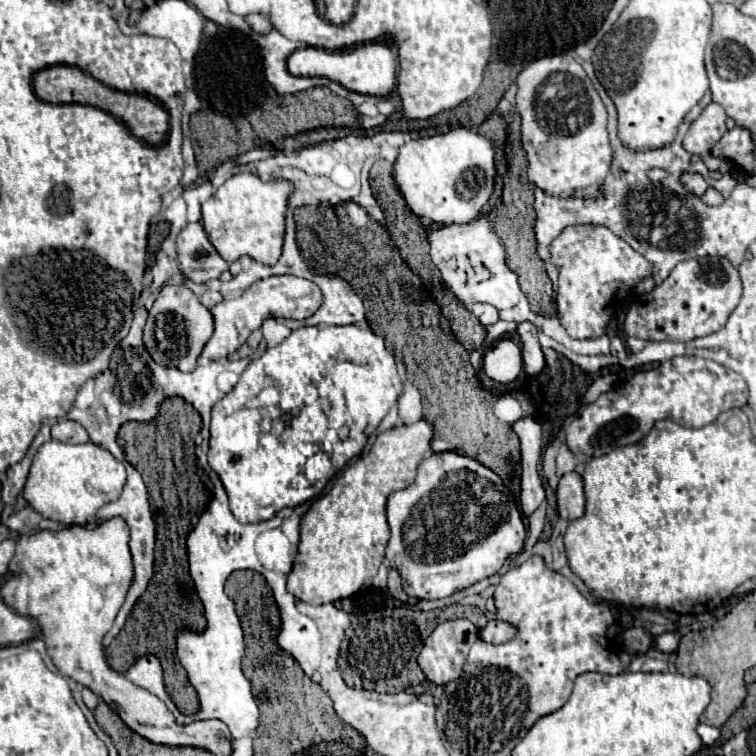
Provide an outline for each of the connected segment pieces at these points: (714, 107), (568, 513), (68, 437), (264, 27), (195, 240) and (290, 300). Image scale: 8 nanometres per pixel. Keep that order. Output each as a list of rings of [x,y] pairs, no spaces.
[[[710,103],[700,117],[690,125],[682,145],[688,153],[698,153],[702,157],[706,157],[710,153],[710,149],[714,147],[714,143],[728,131],[726,129],[726,111],[718,105],[718,103]]]
[[[572,471],[572,473],[564,473],[560,483],[558,483],[558,515],[572,521],[572,519],[580,519],[584,515],[584,481],[582,477]]]
[[[62,419],[56,425],[52,425],[52,439],[62,443],[88,443],[88,431],[78,423],[70,419]]]
[[[248,15],[246,21],[248,21],[250,27],[252,27],[254,31],[258,31],[258,33],[266,33],[266,31],[272,29],[268,17],[264,17],[264,15]]]
[[[188,223],[176,237],[178,269],[186,279],[194,283],[206,283],[218,279],[222,271],[228,269],[228,263],[218,255],[202,223]]]
[[[278,275],[252,283],[242,295],[234,299],[224,299],[216,307],[212,307],[214,317],[214,335],[206,343],[202,357],[210,361],[218,361],[228,357],[236,349],[240,349],[248,335],[254,329],[260,329],[266,319],[308,319],[322,305],[322,291],[308,279],[294,275]]]

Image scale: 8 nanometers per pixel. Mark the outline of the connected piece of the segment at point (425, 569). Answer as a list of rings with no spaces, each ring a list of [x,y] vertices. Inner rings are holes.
[[[444,451],[426,457],[416,481],[388,497],[390,541],[386,559],[400,571],[410,597],[444,599],[500,571],[504,561],[520,553],[526,529],[510,489],[472,457]]]

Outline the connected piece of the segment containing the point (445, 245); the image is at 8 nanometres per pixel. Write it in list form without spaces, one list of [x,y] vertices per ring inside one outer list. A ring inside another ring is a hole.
[[[492,207],[492,211],[488,213],[482,213],[468,225],[440,227],[438,249],[442,251],[442,257],[434,261],[434,265],[440,269],[446,287],[460,301],[472,301],[472,303],[484,301],[484,303],[492,303],[496,309],[512,309],[520,301],[522,291],[518,285],[518,275],[514,275],[514,271],[510,271],[510,267],[506,265],[506,253],[504,253],[502,241],[500,237],[496,237],[494,219],[492,219],[494,211],[496,207]],[[468,231],[472,235],[466,235]],[[448,253],[450,255],[454,253],[454,257],[448,257]]]

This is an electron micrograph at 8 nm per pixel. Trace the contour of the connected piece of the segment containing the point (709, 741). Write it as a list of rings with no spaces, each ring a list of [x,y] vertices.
[[[698,725],[698,735],[700,735],[700,739],[702,739],[702,743],[704,745],[714,745],[716,743],[716,739],[720,737],[720,731],[716,729],[716,727],[710,727],[710,725]]]

